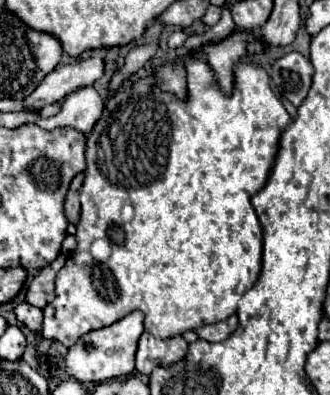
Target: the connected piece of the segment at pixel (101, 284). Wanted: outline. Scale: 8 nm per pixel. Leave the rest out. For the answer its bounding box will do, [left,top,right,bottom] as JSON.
[43,60,289,346]

